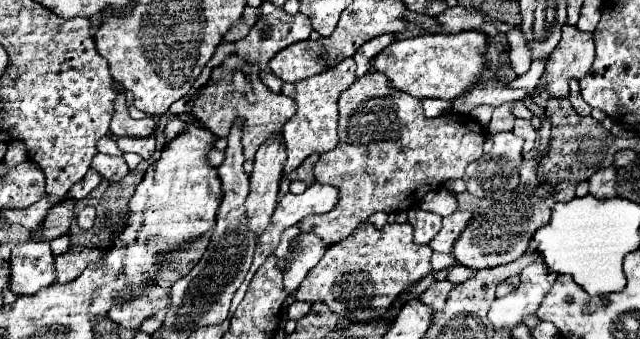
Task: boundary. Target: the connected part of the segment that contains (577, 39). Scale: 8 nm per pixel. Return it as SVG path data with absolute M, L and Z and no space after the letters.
M563 26L561 40L559 40L557 48L551 52L551 58L547 60L545 74L541 76L537 88L531 92L533 104L545 108L549 98L569 98L569 80L571 80L571 78L581 80L581 78L589 72L589 68L591 68L591 64L593 64L593 56L595 56L593 34L589 34L589 32L579 32L575 26Z

